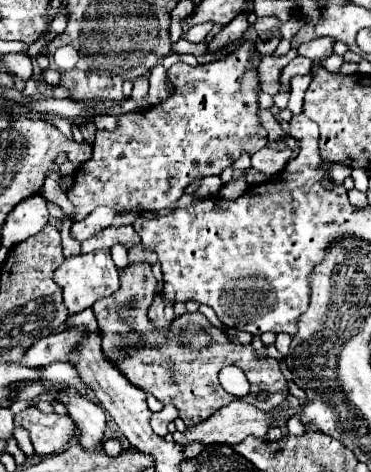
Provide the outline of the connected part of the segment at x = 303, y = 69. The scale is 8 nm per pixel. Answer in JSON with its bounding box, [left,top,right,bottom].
[275,57,311,109]

